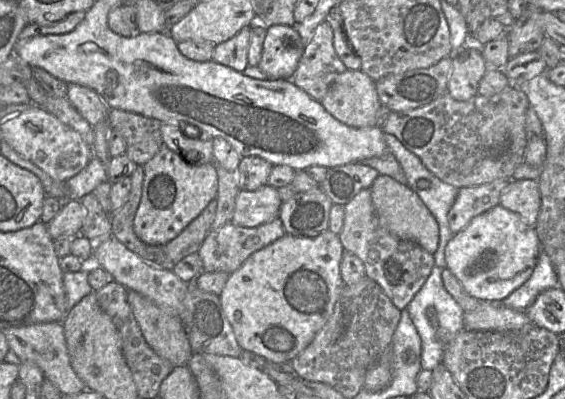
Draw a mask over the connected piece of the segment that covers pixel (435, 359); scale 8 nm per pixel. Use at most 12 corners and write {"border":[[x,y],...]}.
{"border":[[434,266],[407,306],[421,338],[421,369],[442,364],[464,311]]}

